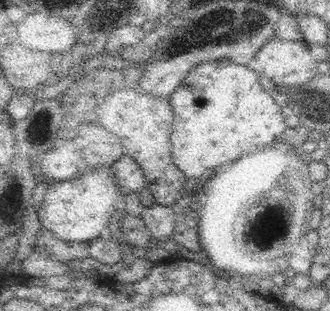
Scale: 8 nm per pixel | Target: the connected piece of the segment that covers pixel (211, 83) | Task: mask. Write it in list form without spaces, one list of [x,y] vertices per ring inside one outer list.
[[[230,59],[208,61],[196,66],[189,72],[181,86],[172,92],[169,99],[174,109],[174,127],[170,135],[172,159],[174,159],[174,165],[188,179],[196,179],[204,175],[206,169],[232,163],[240,155],[250,155],[258,149],[266,149],[266,145],[270,145],[274,137],[278,137],[286,129],[283,112],[278,111],[282,108],[274,103],[270,93],[264,91],[259,80],[261,75]]]

